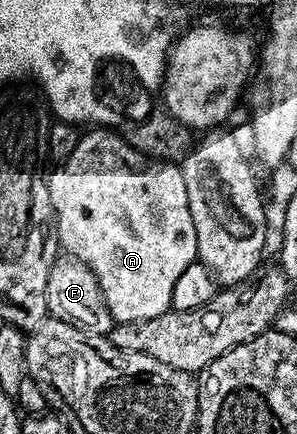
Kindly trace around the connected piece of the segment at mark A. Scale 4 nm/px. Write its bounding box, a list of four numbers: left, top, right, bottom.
[47,128,198,323]

